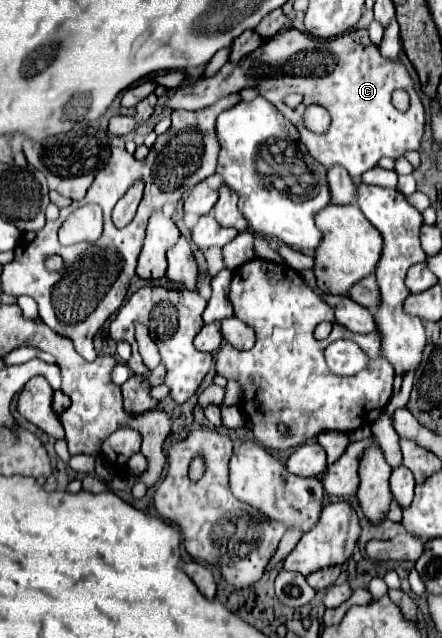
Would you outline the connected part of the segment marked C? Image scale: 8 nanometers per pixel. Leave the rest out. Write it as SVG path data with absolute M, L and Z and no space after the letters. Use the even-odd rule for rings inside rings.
M287 29L265 41L253 55L245 55L237 63L225 63L215 75L199 77L189 85L181 85L169 95L167 109L201 111L215 101L237 93L247 87L259 87L261 95L277 105L277 109L299 129L299 139L309 153L323 165L341 165L347 173L359 181L365 171L377 165L381 157L399 159L409 149L419 149L419 141L425 129L425 109L419 95L413 89L413 81L403 63L387 63L379 55L379 49L369 41L367 29L347 31L337 37L311 37L297 29ZM403 89L411 97L407 113L399 113L391 105L393 91ZM301 93L303 103L295 109L285 105L285 97ZM309 105L321 105L331 115L331 127L327 133L313 133L303 123L303 113Z

